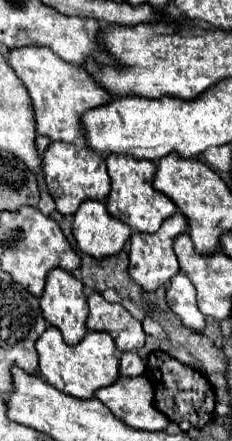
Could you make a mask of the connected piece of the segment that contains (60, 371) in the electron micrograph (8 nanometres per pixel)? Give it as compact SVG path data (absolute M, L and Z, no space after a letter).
M47 326L47 330L37 338L35 348L39 354L39 374L51 386L69 396L91 398L95 390L109 386L119 378L121 352L113 344L113 338L105 332L87 332L79 344L71 346L63 342L61 332L55 326Z

